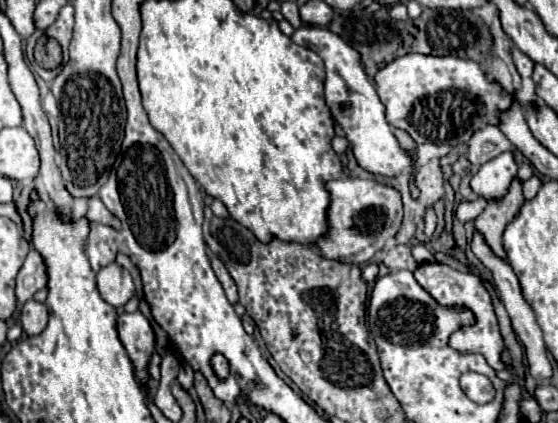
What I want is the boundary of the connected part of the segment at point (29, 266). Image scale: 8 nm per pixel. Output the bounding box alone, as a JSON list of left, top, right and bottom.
[17,248,47,304]

